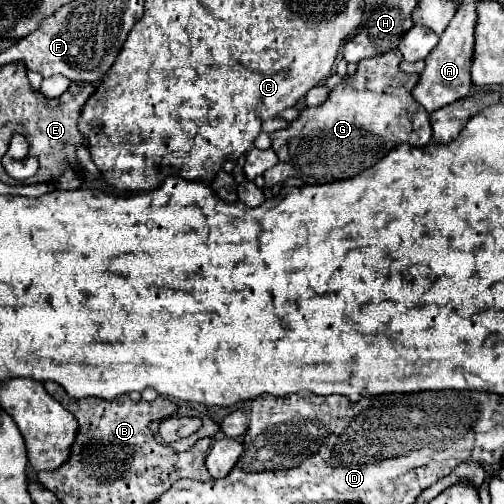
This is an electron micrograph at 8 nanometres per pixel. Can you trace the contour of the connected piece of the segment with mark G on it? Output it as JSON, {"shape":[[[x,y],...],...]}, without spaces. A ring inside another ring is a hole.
{"shape":[[[390,51],[390,55],[380,55],[378,59],[360,61],[358,71],[334,87],[326,103],[302,109],[300,117],[292,121],[288,129],[272,133],[272,149],[280,157],[280,163],[266,171],[264,189],[272,189],[276,183],[296,177],[296,171],[302,169],[316,171],[306,173],[306,179],[318,185],[334,183],[376,165],[400,143],[412,147],[428,145],[432,137],[428,113],[412,97],[418,75],[402,73],[398,69],[400,59],[400,51]]]}

